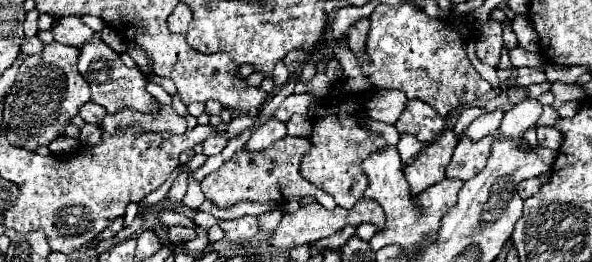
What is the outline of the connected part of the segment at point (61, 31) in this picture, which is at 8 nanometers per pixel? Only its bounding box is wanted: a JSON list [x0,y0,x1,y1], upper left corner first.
[50,16,94,48]

